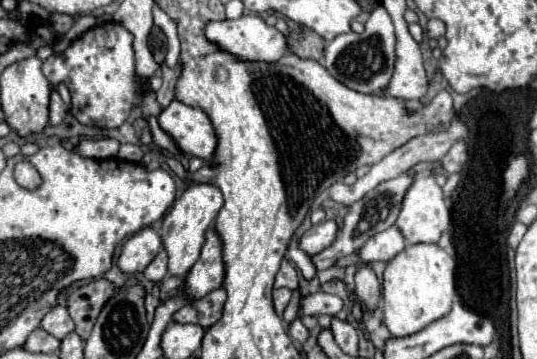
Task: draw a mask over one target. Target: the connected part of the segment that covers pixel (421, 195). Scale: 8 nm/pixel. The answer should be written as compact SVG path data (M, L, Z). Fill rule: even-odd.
M419 162L417 166L411 168L411 172L415 174L415 182L409 188L405 200L403 200L403 208L401 214L395 222L395 226L401 230L403 238L407 244L417 244L417 242L439 242L441 234L451 226L451 218L449 218L449 210L447 204L443 200L443 192L435 182L435 176L429 174L433 166L437 166L439 162Z

